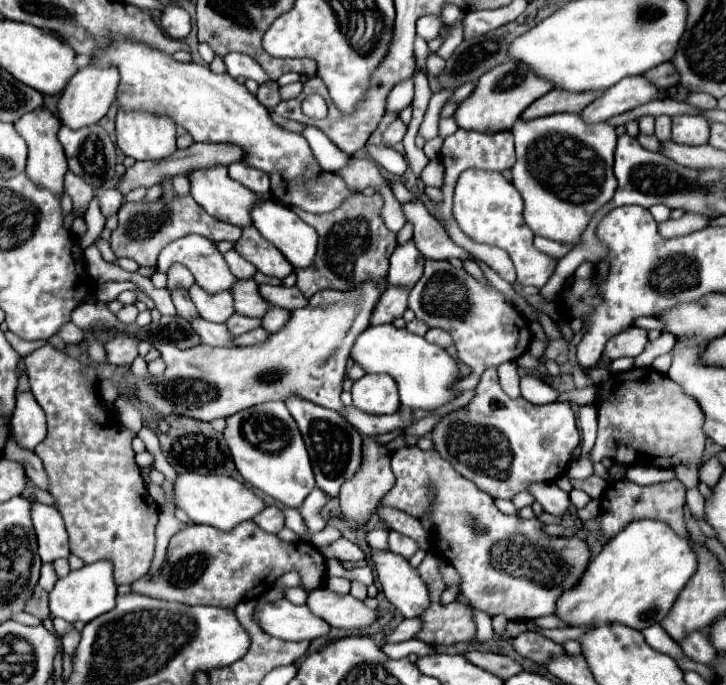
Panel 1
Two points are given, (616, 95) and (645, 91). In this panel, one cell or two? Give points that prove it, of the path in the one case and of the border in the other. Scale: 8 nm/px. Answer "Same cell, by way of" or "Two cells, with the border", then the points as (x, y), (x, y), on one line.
Same cell, by way of (630, 92)

